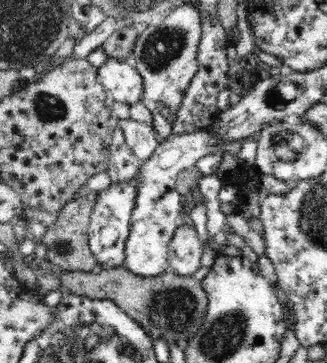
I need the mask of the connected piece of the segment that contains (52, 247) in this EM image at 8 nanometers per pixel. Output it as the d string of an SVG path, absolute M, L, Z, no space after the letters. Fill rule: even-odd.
M89 192L84 196L69 201L55 218L55 222L47 226L43 238L38 238L40 243L45 246L46 254L43 259L48 260L52 265L52 272L55 274L66 272L91 272L100 262L93 256L88 243L88 228L90 216L95 204L98 192Z

